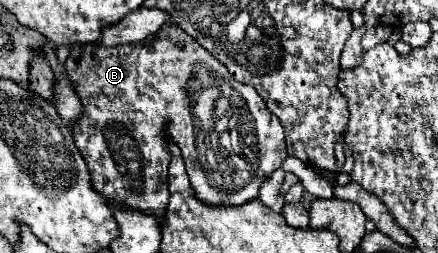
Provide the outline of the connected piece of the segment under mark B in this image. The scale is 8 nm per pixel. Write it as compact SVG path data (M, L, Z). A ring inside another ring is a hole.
M164 26L156 38L144 44L128 44L112 50L98 46L96 52L96 46L72 46L66 60L66 74L84 108L72 134L76 148L86 160L92 188L110 206L138 210L154 216L158 224L162 224L168 208L168 140L178 144L182 152L194 196L208 206L242 206L256 200L262 182L288 156L280 120L266 110L258 92L248 84L232 80L226 66L180 28Z

